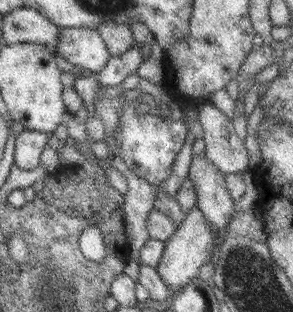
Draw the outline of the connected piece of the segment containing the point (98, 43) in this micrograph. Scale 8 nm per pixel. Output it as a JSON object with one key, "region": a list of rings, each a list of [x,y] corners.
{"region":[[[90,28],[61,29],[56,47],[59,56],[94,73],[104,70],[111,58],[100,32]]]}

